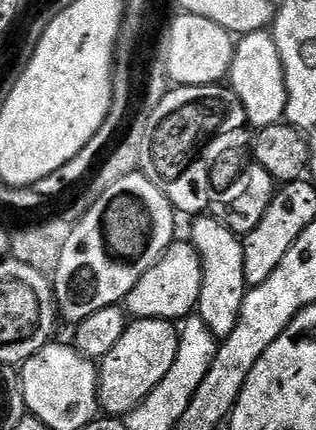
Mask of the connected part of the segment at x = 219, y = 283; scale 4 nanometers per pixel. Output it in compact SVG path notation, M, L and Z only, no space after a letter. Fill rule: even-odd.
M198 216L193 219L194 227L188 235L189 241L202 257L202 283L196 313L208 324L214 337L221 340L227 338L236 328L240 308L246 299L247 285L244 276L243 239L233 234L218 218L213 216Z

